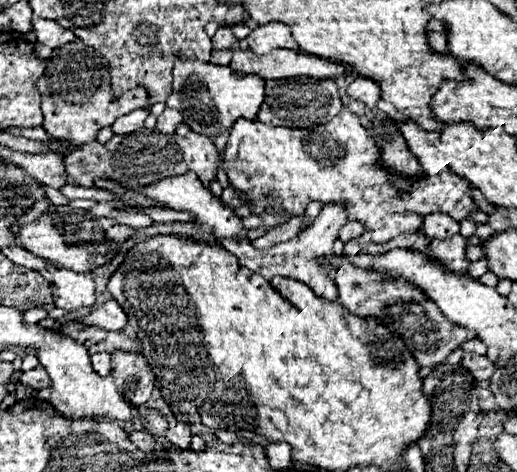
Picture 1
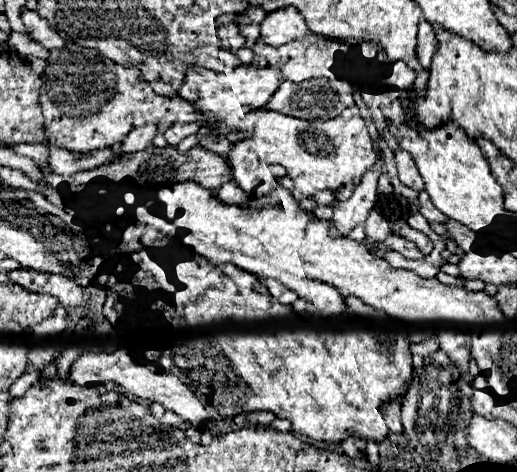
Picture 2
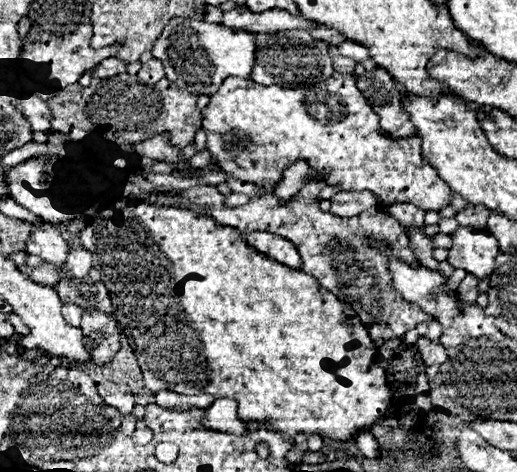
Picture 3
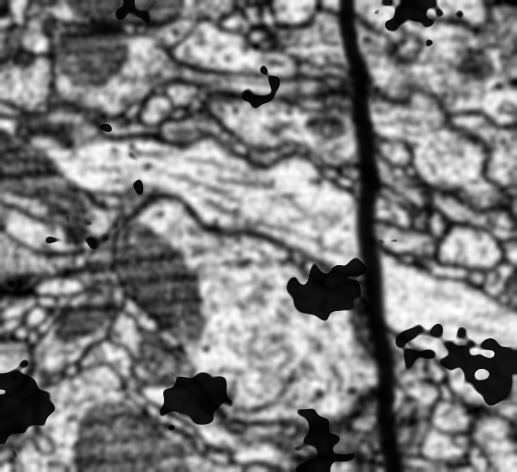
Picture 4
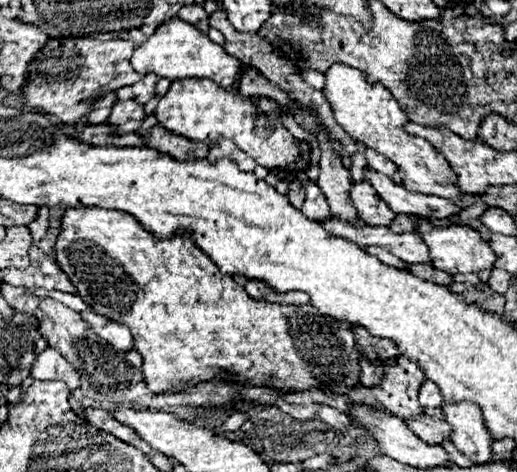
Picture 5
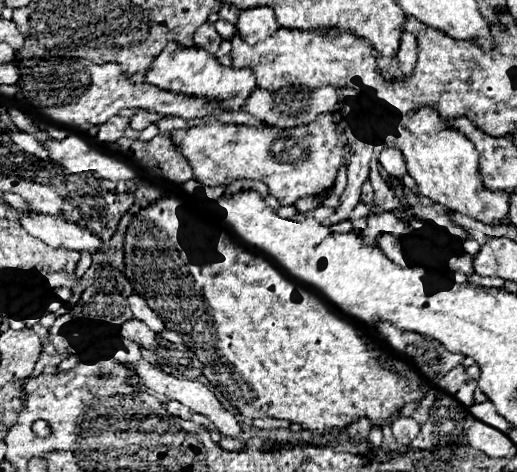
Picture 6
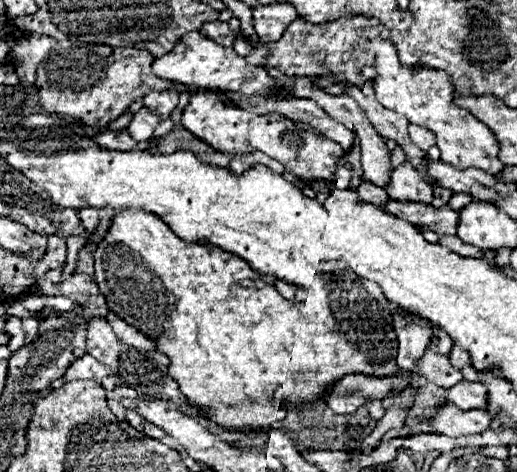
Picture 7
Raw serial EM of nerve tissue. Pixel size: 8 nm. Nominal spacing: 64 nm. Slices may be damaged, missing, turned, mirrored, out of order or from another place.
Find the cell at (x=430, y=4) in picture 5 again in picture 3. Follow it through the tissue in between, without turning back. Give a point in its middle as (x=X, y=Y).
(x=485, y=8)

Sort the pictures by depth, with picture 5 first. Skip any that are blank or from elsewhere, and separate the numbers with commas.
5, 7, 4, 6, 2, 1, 3

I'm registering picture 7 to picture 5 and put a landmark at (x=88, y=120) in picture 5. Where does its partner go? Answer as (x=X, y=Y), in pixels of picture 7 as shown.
(x=115, y=121)

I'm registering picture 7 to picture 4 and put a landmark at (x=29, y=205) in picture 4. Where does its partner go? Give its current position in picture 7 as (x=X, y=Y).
(x=19, y=220)

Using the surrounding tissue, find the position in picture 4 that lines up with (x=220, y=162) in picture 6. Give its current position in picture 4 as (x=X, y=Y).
(x=274, y=136)

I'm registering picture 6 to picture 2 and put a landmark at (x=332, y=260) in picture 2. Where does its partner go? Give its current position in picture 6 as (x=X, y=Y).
(x=336, y=277)

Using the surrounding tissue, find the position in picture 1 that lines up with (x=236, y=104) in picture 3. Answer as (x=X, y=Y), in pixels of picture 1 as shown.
(x=250, y=150)

